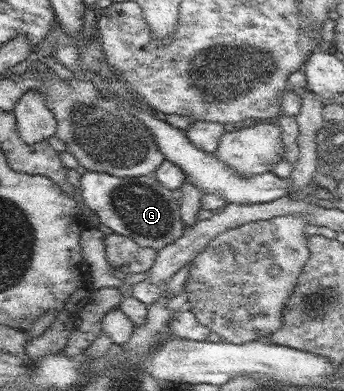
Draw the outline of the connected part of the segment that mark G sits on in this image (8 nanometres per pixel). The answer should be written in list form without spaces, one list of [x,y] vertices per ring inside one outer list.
[[[87,170],[80,177],[79,191],[85,205],[99,216],[103,225],[110,227],[114,233],[131,238],[141,247],[159,251],[183,235],[185,225],[180,214],[180,201],[173,198],[172,190],[159,183],[153,175],[117,177]]]

